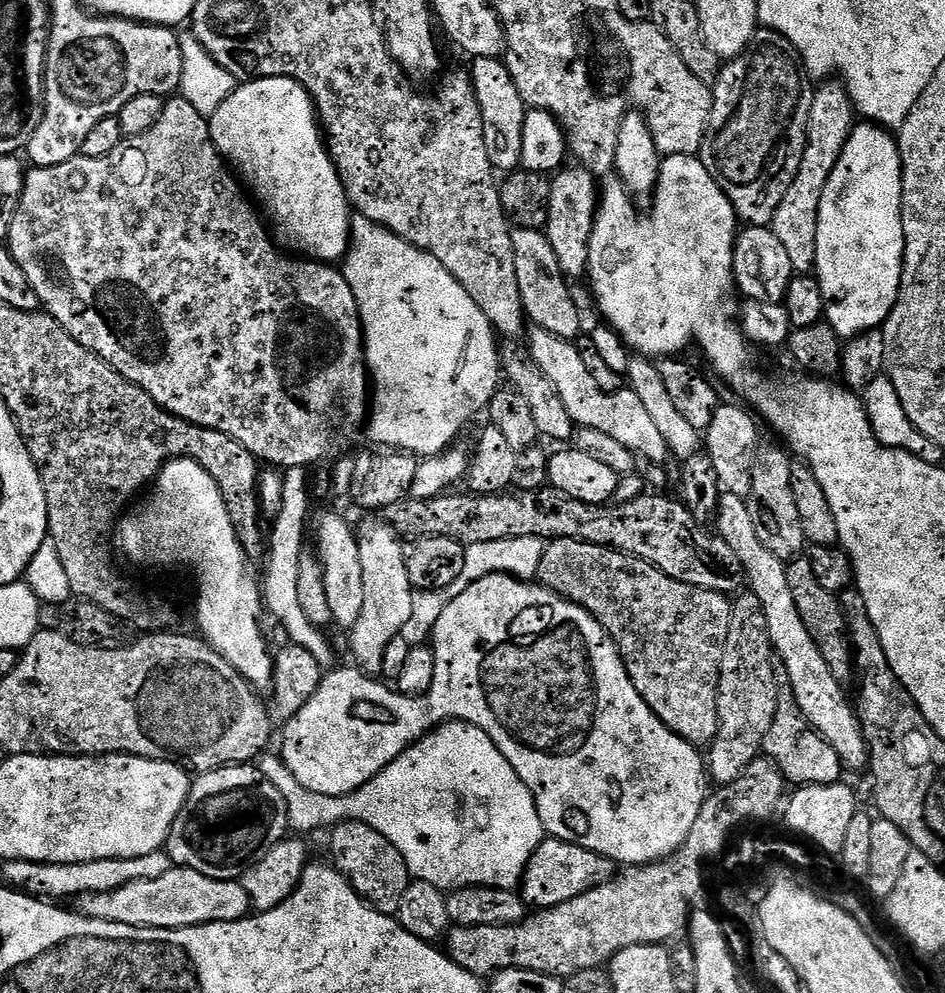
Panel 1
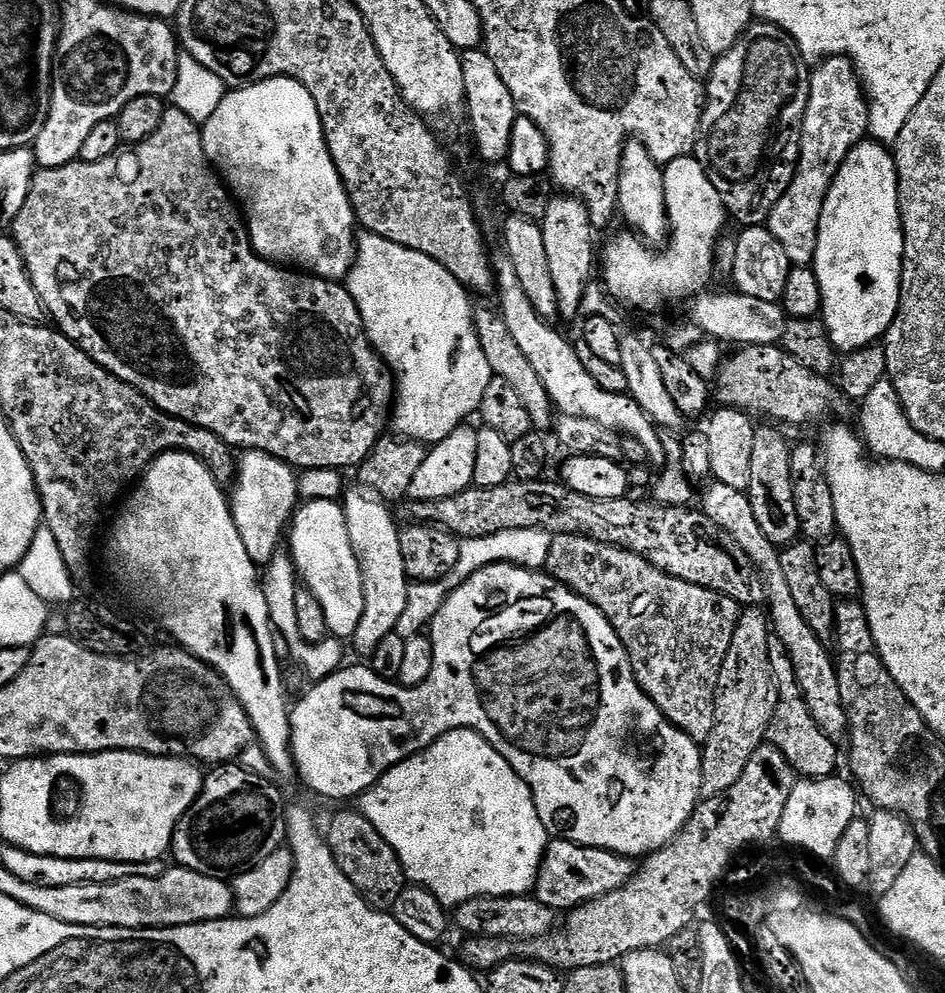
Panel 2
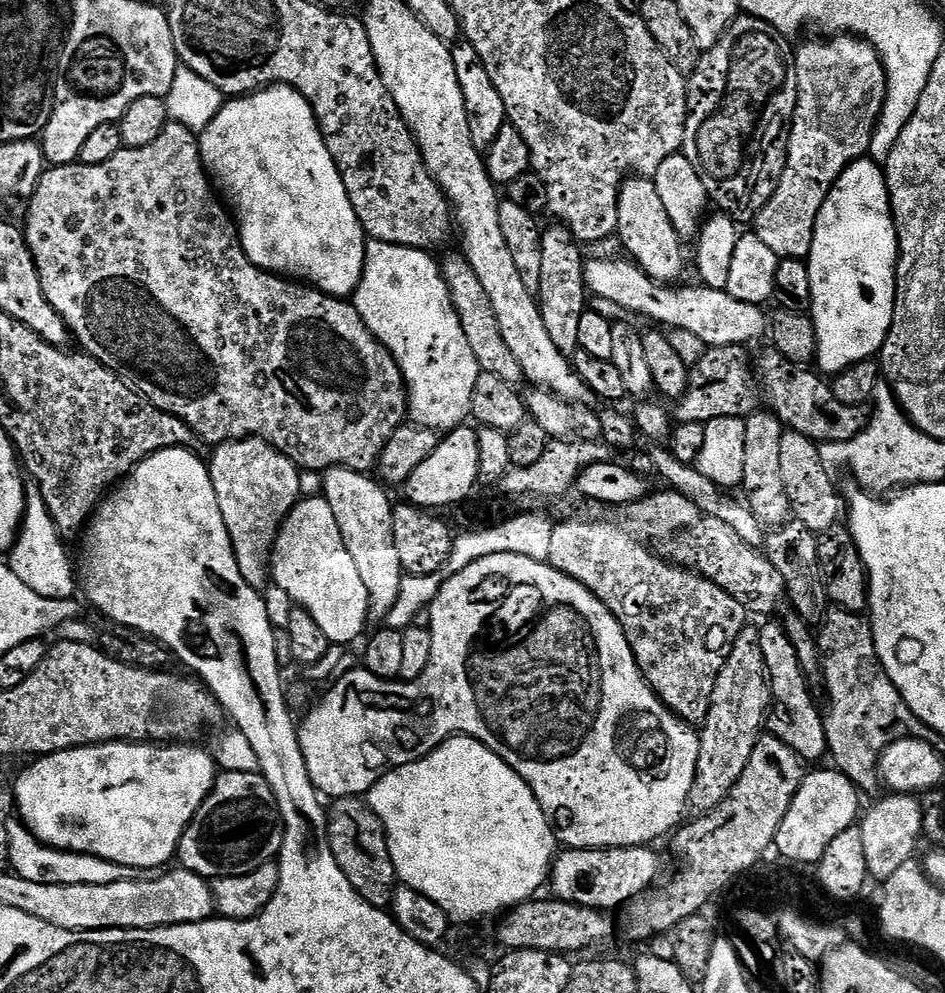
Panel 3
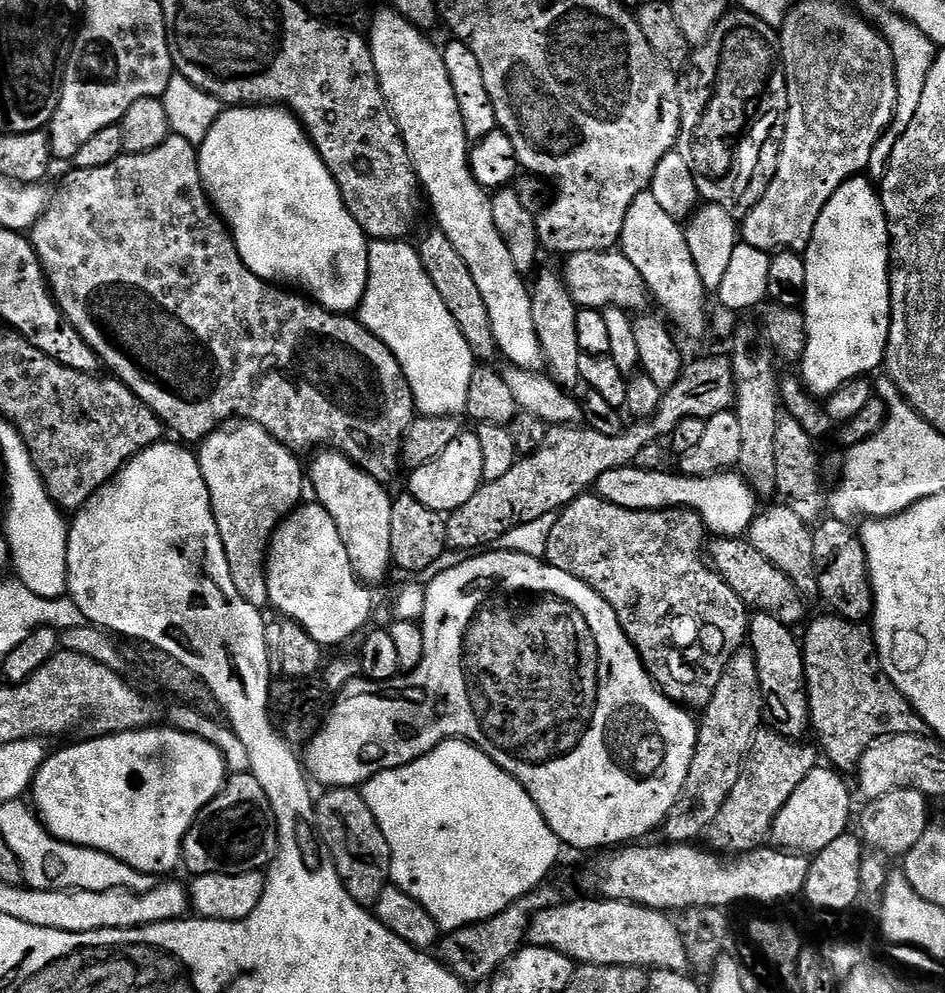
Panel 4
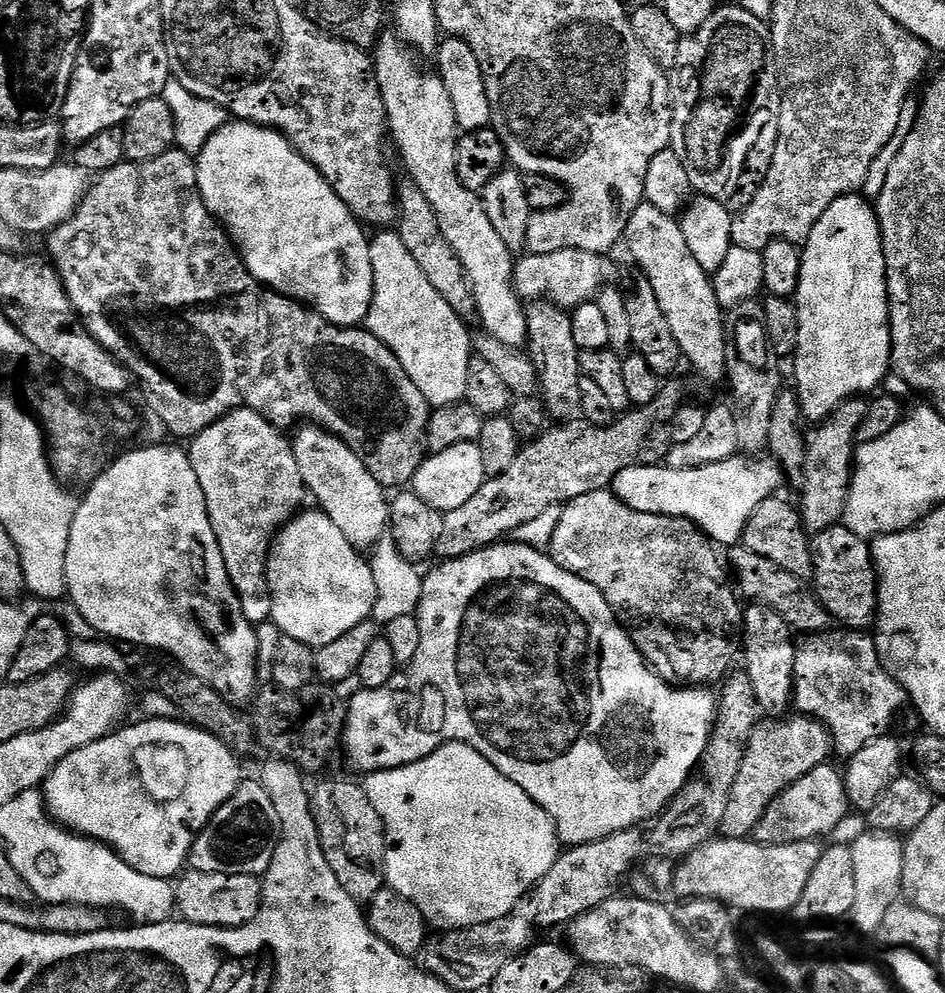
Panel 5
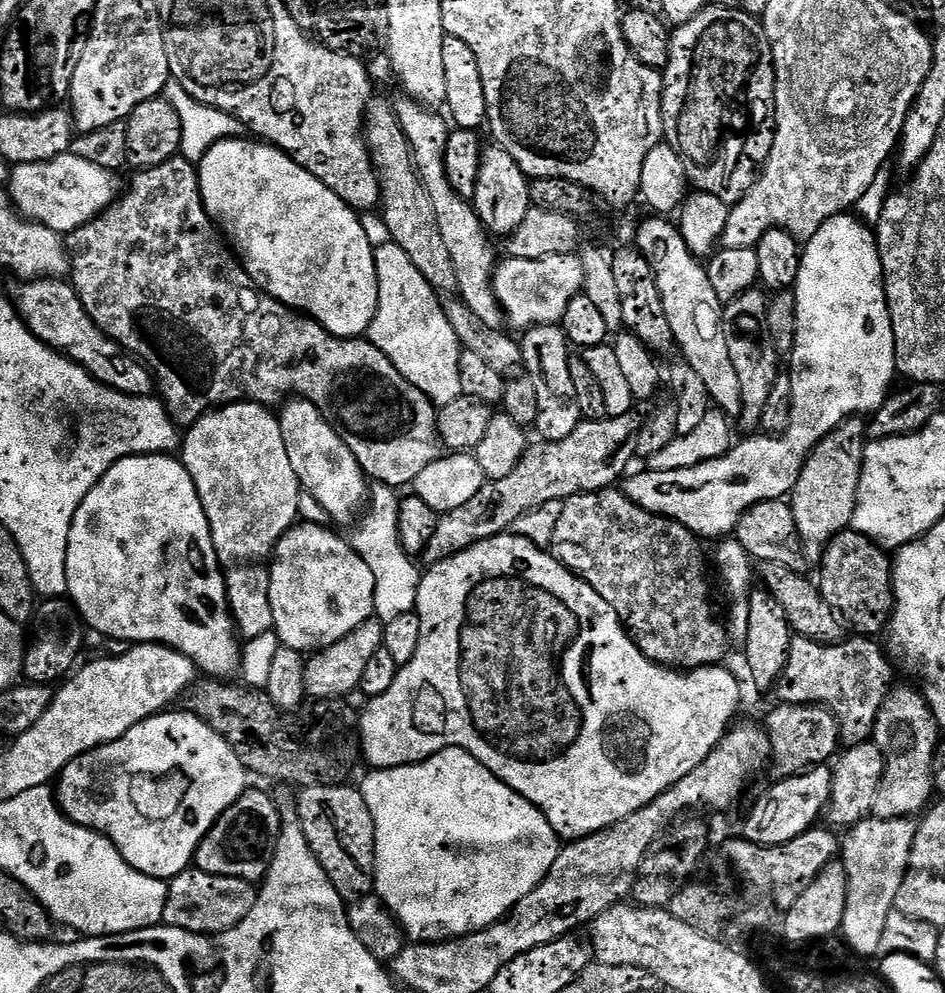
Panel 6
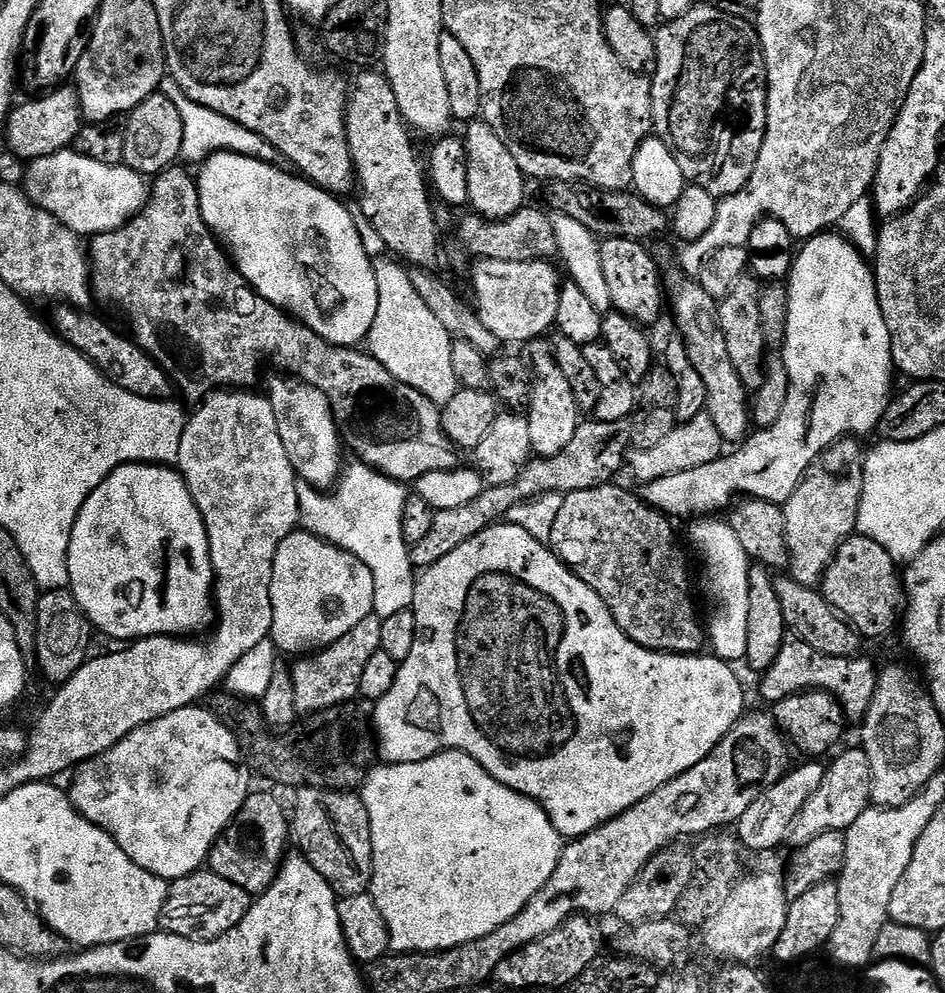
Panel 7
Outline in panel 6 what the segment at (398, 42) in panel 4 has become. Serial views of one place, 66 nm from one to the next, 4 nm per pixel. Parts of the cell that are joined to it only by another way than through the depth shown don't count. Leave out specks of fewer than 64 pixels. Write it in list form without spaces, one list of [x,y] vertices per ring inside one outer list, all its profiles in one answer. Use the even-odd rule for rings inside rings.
[[[407,98],[397,99],[394,111],[396,121],[402,126],[408,145],[412,148],[416,173],[420,175],[426,194],[430,194],[430,202],[438,218],[438,230],[442,230],[442,239],[446,241],[446,250],[450,250],[450,262],[454,262],[454,274],[458,276],[456,292],[483,322],[490,327],[500,328],[505,323],[505,314],[492,289],[492,274],[496,270],[498,255],[492,249],[490,233],[478,218],[475,208],[451,188],[446,176],[444,150],[450,133],[449,121],[436,113],[439,111]]]

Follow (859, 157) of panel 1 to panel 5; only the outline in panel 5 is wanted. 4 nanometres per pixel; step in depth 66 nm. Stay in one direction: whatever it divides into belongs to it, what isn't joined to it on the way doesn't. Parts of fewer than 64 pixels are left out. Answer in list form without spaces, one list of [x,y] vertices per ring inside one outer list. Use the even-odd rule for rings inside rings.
[[[853,194],[843,196],[834,202],[830,202],[830,210],[818,218],[814,230],[810,230],[808,239],[802,245],[802,274],[800,285],[794,297],[794,305],[797,312],[797,348],[794,355],[796,362],[796,384],[795,394],[800,401],[800,411],[805,421],[819,422],[827,418],[842,402],[852,399],[861,394],[875,393],[884,375],[889,375],[892,363],[892,327],[888,324],[888,283],[886,282],[886,258],[884,247],[880,237],[880,223],[876,217],[875,207],[863,195]]]

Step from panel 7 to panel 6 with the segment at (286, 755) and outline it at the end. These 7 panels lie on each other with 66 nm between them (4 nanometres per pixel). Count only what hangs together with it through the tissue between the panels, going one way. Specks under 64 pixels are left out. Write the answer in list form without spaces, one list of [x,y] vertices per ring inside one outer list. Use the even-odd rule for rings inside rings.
[[[197,678],[183,694],[182,708],[183,711],[194,714],[198,718],[202,718],[202,722],[206,722],[206,726],[210,726],[210,730],[214,730],[218,734],[222,734],[222,738],[226,738],[226,742],[230,742],[230,746],[234,750],[234,754],[238,754],[238,758],[244,763],[245,768],[249,773],[260,776],[265,776],[268,780],[285,780],[288,784],[297,784],[297,789],[303,790],[305,788],[331,788],[333,786],[340,786],[345,783],[344,780],[356,768],[356,763],[361,763],[362,753],[360,750],[360,742],[358,739],[358,712],[357,709],[352,709],[347,699],[344,698],[320,698],[315,701],[313,708],[305,707],[299,715],[285,714],[280,711],[278,706],[274,706],[274,702],[270,702],[268,693],[262,688],[249,688],[241,686],[236,682],[225,682],[220,678]]]

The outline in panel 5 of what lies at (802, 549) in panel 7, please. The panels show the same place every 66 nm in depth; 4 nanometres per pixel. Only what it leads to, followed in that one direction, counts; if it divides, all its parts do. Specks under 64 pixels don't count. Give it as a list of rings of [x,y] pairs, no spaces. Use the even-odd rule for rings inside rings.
[[[863,395],[854,396],[852,399],[842,402],[822,421],[815,425],[816,428],[811,433],[807,433],[807,444],[805,446],[805,468],[802,479],[804,489],[800,492],[800,504],[798,503],[798,511],[802,519],[804,519],[804,527],[809,533],[815,534],[826,530],[830,526],[841,523],[846,510],[846,502],[850,494],[850,486],[852,485],[852,469],[856,459],[856,435],[862,426],[862,422],[868,413],[869,401]]]

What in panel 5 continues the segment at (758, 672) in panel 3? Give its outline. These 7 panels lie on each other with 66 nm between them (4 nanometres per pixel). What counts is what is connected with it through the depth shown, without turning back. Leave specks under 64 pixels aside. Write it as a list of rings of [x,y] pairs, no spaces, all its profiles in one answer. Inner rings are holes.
[[[729,675],[719,689],[712,737],[708,740],[698,771],[651,825],[652,833],[647,833],[647,847],[664,856],[688,856],[720,831],[722,817],[725,816],[726,806],[730,802],[730,790],[734,790],[734,778],[738,778],[738,770],[742,766],[744,749],[747,748],[750,734],[758,723],[754,686],[748,675],[739,675]]]

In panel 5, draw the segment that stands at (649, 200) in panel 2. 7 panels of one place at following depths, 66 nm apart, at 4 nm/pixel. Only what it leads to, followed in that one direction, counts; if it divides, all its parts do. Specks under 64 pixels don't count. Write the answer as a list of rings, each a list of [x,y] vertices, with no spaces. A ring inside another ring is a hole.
[[[639,204],[634,214],[630,214],[623,243],[628,244],[628,252],[636,259],[642,276],[653,286],[662,314],[666,314],[666,322],[670,322],[670,331],[678,341],[686,364],[708,380],[723,381],[728,370],[724,335],[726,316],[712,289],[709,273],[698,266],[697,259],[686,246],[679,219],[667,216],[653,204]]]

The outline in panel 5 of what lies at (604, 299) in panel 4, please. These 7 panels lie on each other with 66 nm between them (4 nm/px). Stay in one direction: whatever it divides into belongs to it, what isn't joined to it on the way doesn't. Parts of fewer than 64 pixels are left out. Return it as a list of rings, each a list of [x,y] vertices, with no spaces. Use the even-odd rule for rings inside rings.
[[[558,250],[554,254],[521,255],[512,270],[512,283],[521,301],[548,301],[558,308],[573,310],[580,304],[597,299],[601,288],[613,278],[607,255],[590,254],[586,250]],[[521,259],[521,260],[520,260]]]

